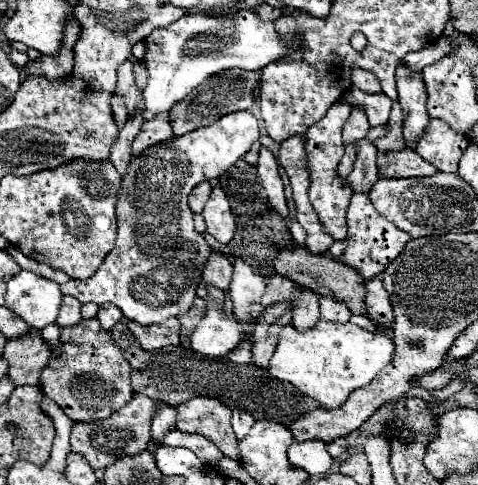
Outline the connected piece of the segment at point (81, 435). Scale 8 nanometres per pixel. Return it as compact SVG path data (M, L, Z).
M134 393L132 399L118 409L118 413L112 413L108 419L102 421L78 421L72 427L72 435L70 435L70 445L76 453L82 453L90 467L96 469L106 469L110 463L114 463L120 455L138 455L142 451L148 449L152 437L150 437L150 425L152 425L152 417L158 411L160 401L154 401L142 393Z

